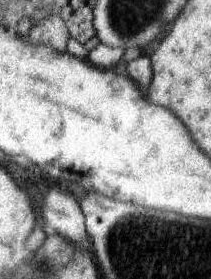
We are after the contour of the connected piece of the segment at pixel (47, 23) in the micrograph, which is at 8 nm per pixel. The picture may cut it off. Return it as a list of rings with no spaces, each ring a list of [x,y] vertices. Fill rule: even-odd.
[[[47,16],[39,24],[31,26],[26,40],[29,40],[29,44],[35,44],[35,46],[39,46],[39,44],[51,46],[53,50],[63,54],[63,52],[66,52],[69,38],[65,22],[59,16]]]

